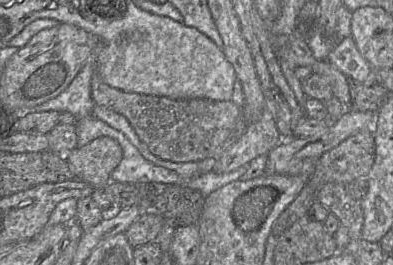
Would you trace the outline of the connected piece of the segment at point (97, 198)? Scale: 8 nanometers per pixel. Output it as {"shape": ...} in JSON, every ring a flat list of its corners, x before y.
{"shape":[[99,137,82,147,75,147,64,154,75,179,88,183,93,188,91,198,103,213,103,219,117,215,120,207,114,206,112,196,105,187,111,182,111,172,122,159,122,148,110,137]]}

